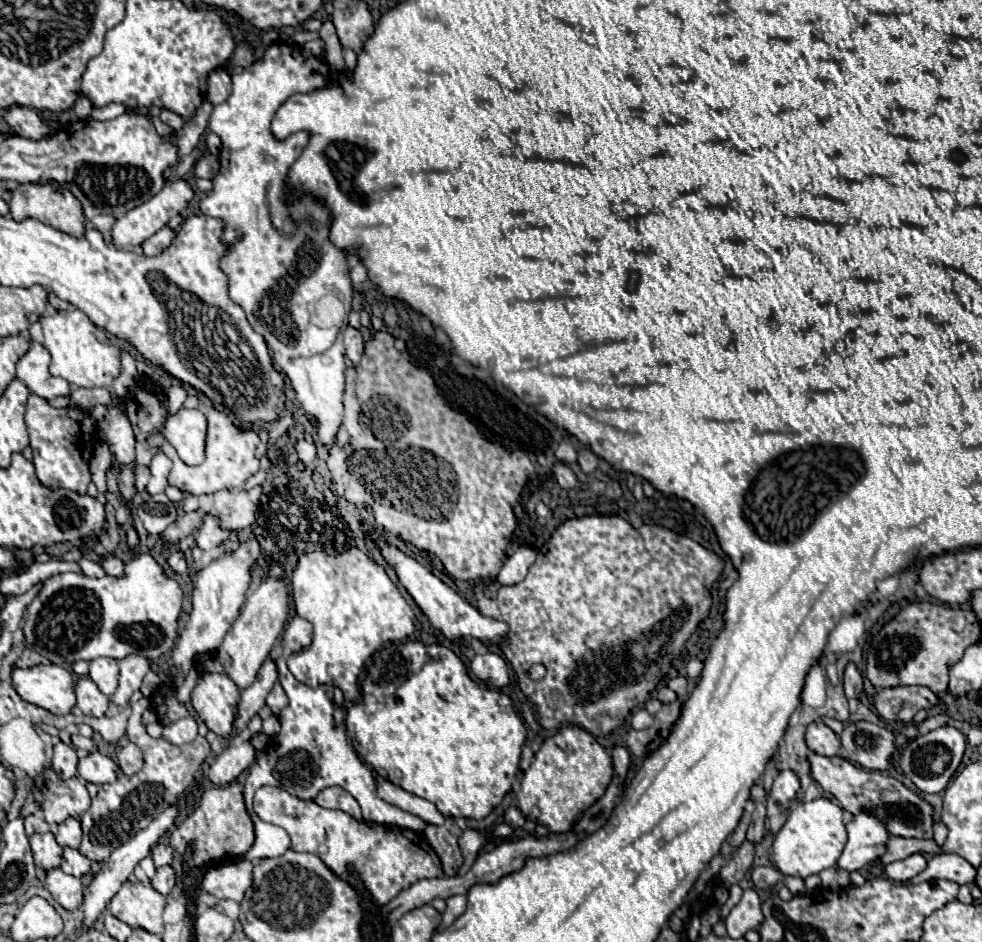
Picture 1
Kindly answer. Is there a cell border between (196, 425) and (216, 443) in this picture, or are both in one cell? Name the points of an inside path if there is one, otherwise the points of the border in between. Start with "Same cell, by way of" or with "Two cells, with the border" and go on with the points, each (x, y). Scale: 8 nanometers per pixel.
Two cells, with the border (165, 438), (176, 449), (179, 458), (186, 465), (201, 465), (205, 459), (205, 440), (207, 439), (207, 417), (204, 410)

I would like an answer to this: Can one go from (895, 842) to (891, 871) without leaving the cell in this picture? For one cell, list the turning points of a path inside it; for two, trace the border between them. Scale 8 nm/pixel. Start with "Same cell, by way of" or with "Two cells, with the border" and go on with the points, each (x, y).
Two cells, with the border (884, 866), (889, 865), (894, 861), (906, 859), (906, 857), (910, 857), (910, 855), (914, 855), (914, 853), (923, 853), (928, 856)

